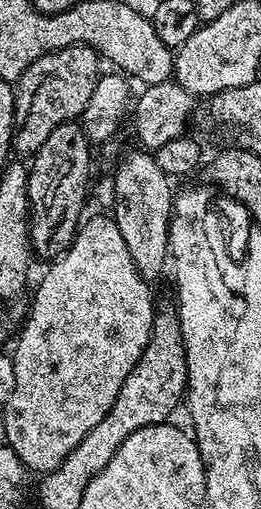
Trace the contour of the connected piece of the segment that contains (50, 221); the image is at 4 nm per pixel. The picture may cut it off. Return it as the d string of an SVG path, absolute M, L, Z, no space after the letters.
M68 122L57 126L57 130L53 130L53 134L49 134L49 138L45 138L43 145L35 151L29 164L27 189L29 190L29 206L31 207L31 247L36 257L58 258L75 241L75 234L85 216L83 203L87 200L87 194L89 198L87 175L91 172L91 151L93 151L91 139L85 134L82 123L79 122Z

